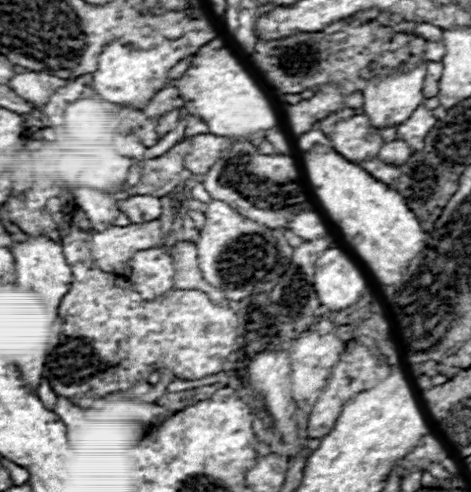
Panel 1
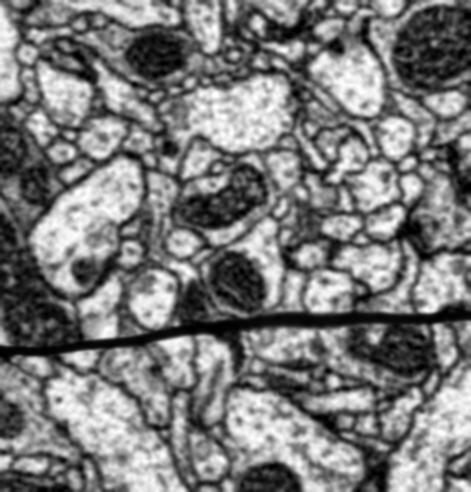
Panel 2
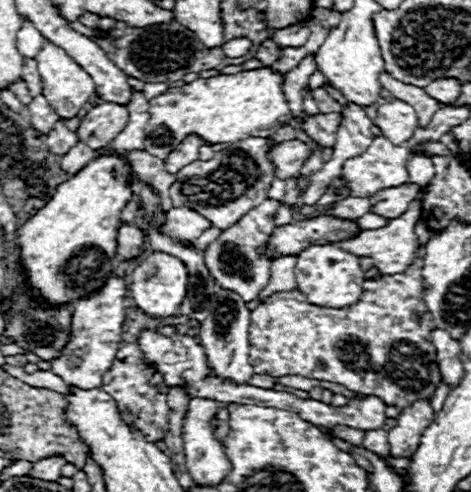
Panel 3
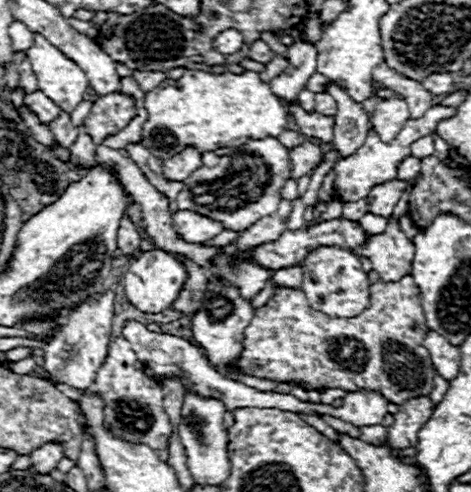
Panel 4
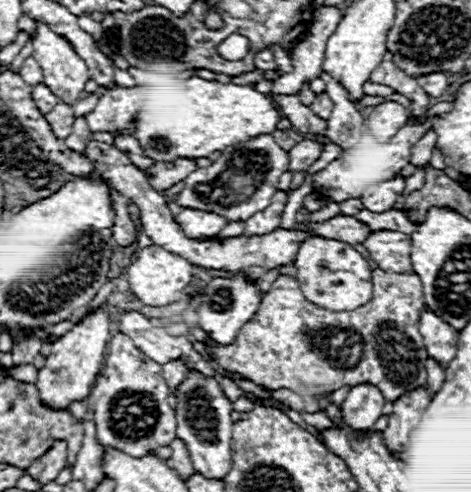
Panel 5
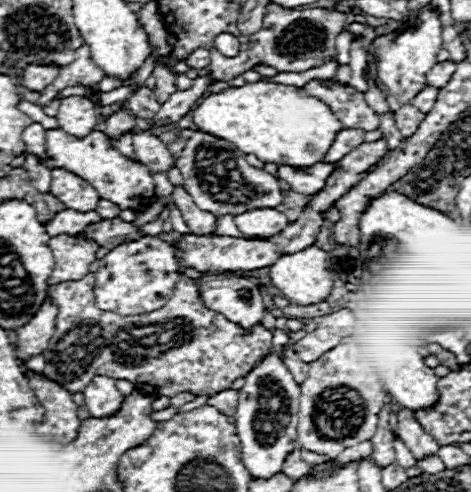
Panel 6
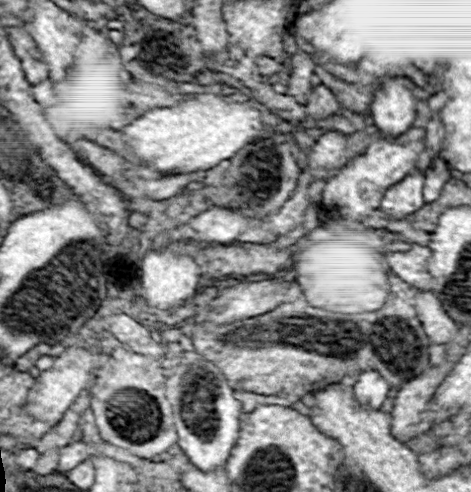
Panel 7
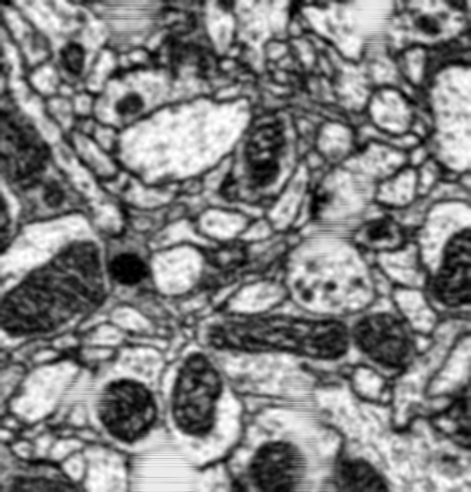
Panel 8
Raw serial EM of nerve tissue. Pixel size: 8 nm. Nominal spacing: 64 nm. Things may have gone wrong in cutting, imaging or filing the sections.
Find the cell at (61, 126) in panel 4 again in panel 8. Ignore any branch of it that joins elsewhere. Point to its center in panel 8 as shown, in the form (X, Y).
(62, 109)

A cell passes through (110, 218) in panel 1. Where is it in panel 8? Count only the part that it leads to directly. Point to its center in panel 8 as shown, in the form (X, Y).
(399, 192)

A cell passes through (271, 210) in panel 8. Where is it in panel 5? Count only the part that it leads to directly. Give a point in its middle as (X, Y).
(266, 221)

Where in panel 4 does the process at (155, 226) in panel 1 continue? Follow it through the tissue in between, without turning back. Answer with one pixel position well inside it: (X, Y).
(390, 255)

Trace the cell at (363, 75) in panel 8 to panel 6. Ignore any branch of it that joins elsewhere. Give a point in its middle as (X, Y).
(82, 71)

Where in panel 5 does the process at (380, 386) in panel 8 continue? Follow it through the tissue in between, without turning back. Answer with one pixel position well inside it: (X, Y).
(362, 407)

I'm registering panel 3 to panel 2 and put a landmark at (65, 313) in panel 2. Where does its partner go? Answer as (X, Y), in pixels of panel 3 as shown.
(65, 307)

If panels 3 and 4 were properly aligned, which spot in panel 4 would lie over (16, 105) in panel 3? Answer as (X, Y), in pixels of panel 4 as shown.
(14, 103)

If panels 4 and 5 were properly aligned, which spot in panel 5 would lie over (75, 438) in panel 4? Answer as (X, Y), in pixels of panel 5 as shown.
(73, 453)

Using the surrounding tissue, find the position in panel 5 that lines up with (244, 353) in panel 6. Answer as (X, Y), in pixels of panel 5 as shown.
(226, 352)

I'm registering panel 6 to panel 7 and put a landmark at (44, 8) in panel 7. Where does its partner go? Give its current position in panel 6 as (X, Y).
(432, 10)

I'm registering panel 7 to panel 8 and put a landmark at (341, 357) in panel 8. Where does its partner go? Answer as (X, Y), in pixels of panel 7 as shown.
(350, 356)

